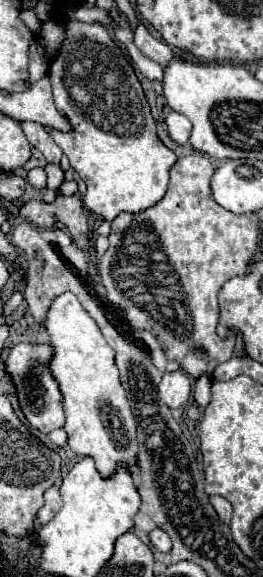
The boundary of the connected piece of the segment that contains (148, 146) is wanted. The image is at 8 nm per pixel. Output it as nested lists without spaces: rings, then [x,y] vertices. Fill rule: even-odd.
[[[67,21],[67,39],[63,41],[59,55],[57,55],[57,57],[53,59],[53,63],[49,65],[49,79],[51,79],[51,85],[53,85],[55,105],[57,105],[59,113],[63,113],[63,115],[69,119],[69,123],[73,125],[73,131],[71,131],[71,133],[61,133],[61,131],[53,131],[53,129],[49,129],[49,127],[47,127],[47,131],[53,135],[55,143],[63,149],[63,153],[69,157],[71,167],[73,167],[73,169],[81,175],[81,179],[87,183],[87,193],[85,193],[85,199],[83,199],[85,207],[87,207],[91,213],[103,217],[105,221],[113,221],[119,213],[141,213],[141,211],[145,211],[145,209],[157,205],[157,203],[163,199],[165,191],[167,191],[169,171],[171,171],[171,167],[177,163],[177,155],[175,155],[171,149],[167,149],[167,147],[163,145],[163,141],[157,137],[157,127],[155,127],[155,121],[153,121],[153,117],[151,117],[149,105],[147,105],[147,101],[145,101],[145,93],[143,93],[143,89],[141,89],[141,83],[137,81],[135,71],[133,71],[131,63],[125,59],[123,51],[121,51],[121,49],[115,45],[115,41],[111,39],[109,31],[107,31],[105,27],[101,27],[99,23],[77,23],[77,21]]]

